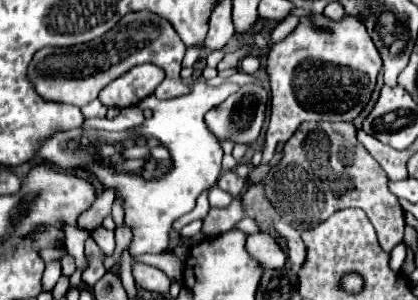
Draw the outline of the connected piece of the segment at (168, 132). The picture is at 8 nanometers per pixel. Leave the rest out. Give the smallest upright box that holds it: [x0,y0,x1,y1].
[37,80,237,256]

